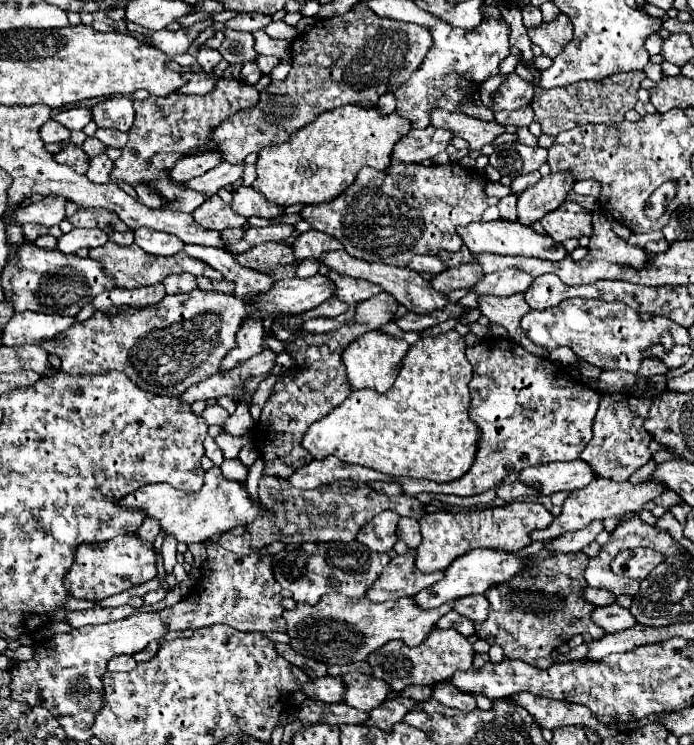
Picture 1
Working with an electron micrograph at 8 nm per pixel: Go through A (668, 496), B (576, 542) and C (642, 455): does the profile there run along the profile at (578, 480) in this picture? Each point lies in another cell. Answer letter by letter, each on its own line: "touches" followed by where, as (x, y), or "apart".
A: apart
B: apart
C: touches (588, 465)

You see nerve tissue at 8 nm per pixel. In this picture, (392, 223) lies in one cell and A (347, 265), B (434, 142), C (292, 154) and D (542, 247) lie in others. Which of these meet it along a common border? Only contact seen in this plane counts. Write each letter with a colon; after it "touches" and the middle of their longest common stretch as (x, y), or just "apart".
A: touches (371, 261)
B: touches (407, 162)
C: touches (351, 183)
D: touches (464, 225)

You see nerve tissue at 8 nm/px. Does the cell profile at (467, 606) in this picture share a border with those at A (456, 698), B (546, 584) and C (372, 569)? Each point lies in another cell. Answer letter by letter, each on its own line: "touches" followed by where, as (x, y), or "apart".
A: apart
B: touches (488, 610)
C: apart

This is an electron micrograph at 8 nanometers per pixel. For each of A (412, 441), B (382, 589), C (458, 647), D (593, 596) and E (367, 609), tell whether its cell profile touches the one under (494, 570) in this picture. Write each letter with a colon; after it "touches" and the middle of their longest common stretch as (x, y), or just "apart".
A: apart
B: touches (428, 586)
C: apart
D: apart
E: touches (429, 608)

